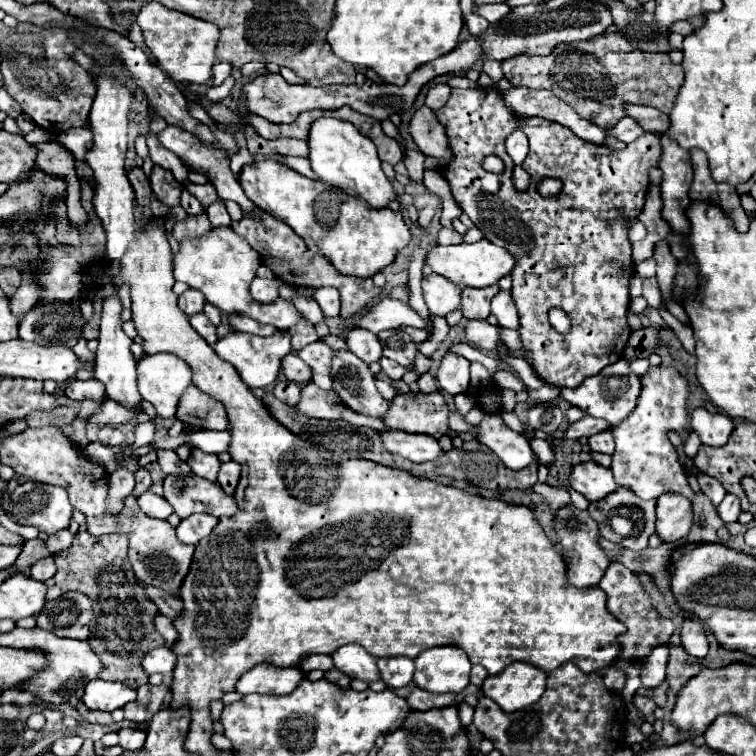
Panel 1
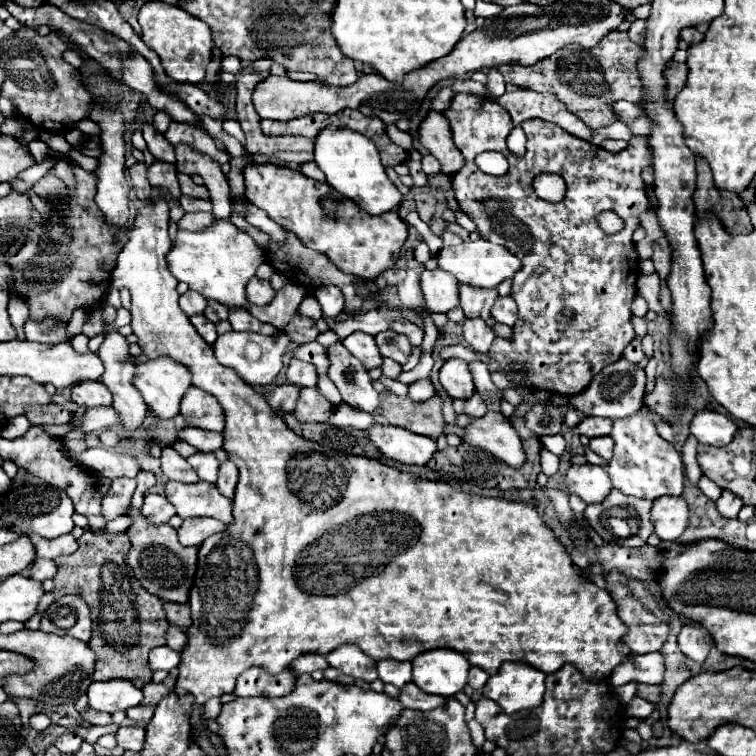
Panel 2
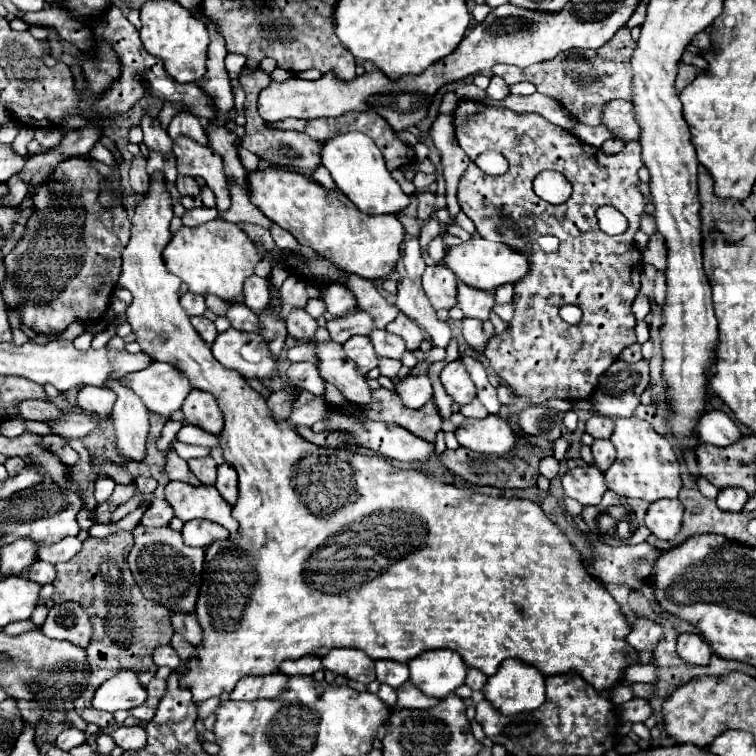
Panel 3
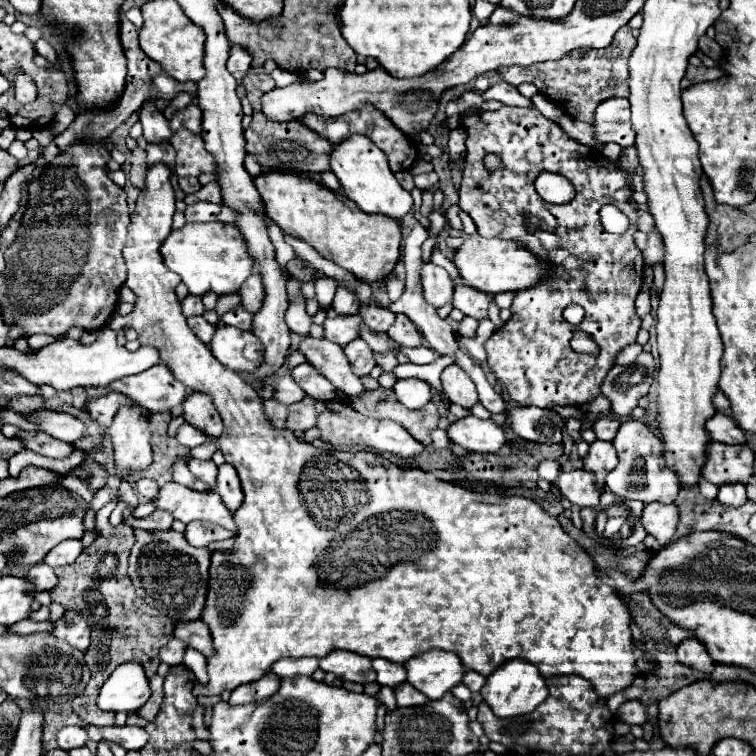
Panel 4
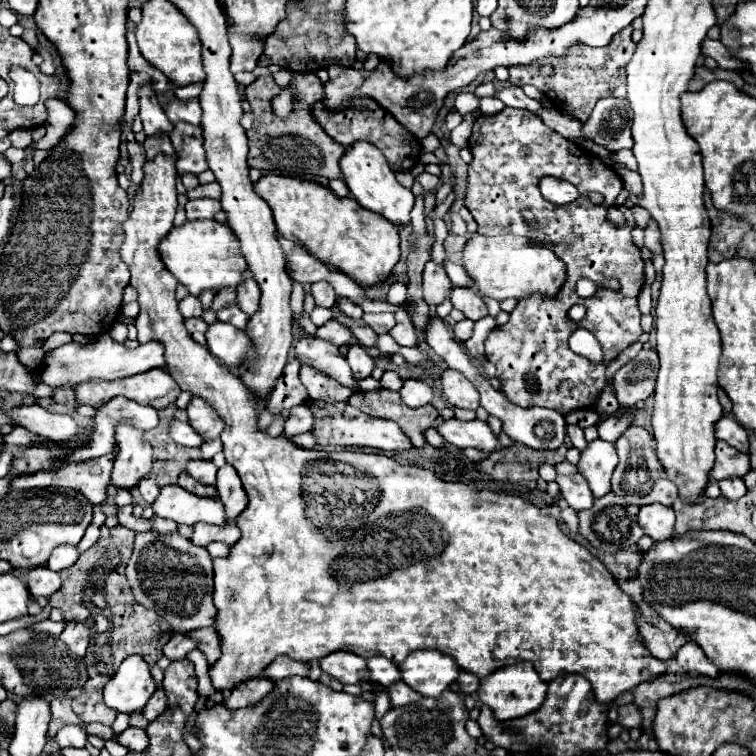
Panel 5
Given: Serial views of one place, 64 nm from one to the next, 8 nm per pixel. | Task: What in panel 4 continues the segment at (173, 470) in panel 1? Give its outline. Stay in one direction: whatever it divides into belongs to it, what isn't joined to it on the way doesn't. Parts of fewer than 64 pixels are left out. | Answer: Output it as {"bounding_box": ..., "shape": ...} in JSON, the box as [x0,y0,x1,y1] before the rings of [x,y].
{"bounding_box":[172,458,208,490],"shape":[[[178,458],[176,462],[174,462],[174,466],[172,466],[172,470],[174,470],[174,482],[178,482],[178,484],[182,484],[182,486],[188,486],[188,488],[192,488],[192,490],[208,490],[208,486],[204,484],[204,482],[198,482],[194,476],[192,476],[192,472],[188,470],[188,466],[186,466],[186,462],[182,460],[182,458]]]}

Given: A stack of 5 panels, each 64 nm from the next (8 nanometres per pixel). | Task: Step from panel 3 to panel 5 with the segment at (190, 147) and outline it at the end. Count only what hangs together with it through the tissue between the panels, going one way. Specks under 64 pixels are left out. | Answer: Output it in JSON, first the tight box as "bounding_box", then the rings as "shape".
{"bounding_box":[170,122,208,175],"shape":[[[178,122],[174,126],[174,130],[170,132],[170,140],[178,154],[176,170],[179,175],[183,173],[198,175],[200,170],[208,170],[208,160],[204,156],[204,148],[202,148],[204,138],[202,138],[200,126]]]}

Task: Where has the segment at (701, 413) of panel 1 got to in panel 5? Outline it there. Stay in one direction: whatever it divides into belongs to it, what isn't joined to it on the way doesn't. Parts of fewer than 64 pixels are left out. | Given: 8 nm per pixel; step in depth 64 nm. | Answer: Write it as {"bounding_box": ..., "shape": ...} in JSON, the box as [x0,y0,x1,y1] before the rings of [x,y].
{"bounding_box":[714,416,748,452],"shape":[[[722,416],[714,424],[714,432],[718,440],[728,442],[730,446],[738,446],[742,452],[748,452],[748,434],[744,428],[740,428],[740,424],[734,418]]]}

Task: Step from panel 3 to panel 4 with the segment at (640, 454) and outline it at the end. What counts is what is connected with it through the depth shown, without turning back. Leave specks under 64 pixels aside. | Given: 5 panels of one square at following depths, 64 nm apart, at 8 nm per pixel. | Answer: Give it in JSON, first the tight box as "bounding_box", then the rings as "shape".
{"bounding_box":[606,420,680,504],"shape":[[[626,420],[620,424],[618,434],[614,438],[614,448],[618,452],[618,466],[608,472],[606,476],[606,488],[612,490],[614,494],[628,498],[628,500],[640,500],[644,504],[648,502],[664,502],[670,504],[676,500],[680,482],[676,472],[668,468],[664,460],[664,450],[662,450],[662,440],[642,422],[638,420]]]}

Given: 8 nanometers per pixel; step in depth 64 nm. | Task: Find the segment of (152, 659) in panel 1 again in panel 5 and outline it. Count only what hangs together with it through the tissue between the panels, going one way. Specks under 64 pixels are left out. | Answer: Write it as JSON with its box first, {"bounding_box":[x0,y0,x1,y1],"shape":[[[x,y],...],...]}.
{"bounding_box":[164,634,196,660],"shape":[[[174,634],[172,638],[170,638],[170,642],[164,646],[164,656],[168,658],[168,660],[182,660],[190,650],[194,650],[196,648],[196,642],[192,640],[192,638],[188,638],[188,636],[182,636],[182,634]]]}

